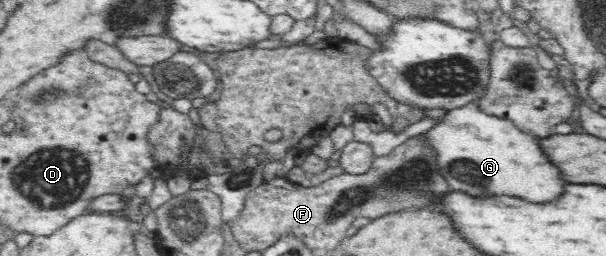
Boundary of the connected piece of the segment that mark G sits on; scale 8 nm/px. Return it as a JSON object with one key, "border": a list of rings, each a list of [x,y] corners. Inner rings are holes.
{"border":[[[470,102],[460,108],[447,111],[437,119],[436,124],[426,132],[426,135],[438,153],[438,166],[446,176],[452,192],[464,192],[478,200],[512,196],[530,204],[554,202],[566,192],[562,170],[556,164],[552,164],[546,152],[540,148],[542,136],[534,136],[534,132],[516,128],[511,120],[486,114],[479,108],[477,102]]]}

